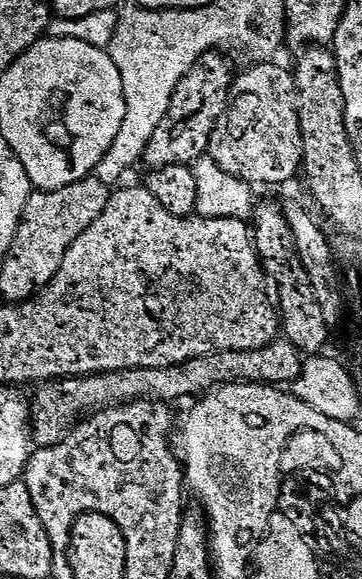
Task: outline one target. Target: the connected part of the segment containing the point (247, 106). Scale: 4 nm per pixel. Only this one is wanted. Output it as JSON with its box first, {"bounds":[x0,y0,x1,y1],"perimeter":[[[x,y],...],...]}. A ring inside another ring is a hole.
{"bounds":[208,64,302,186],"perimeter":[[[254,64],[251,66],[250,69],[247,70],[247,72],[241,73],[239,71],[237,75],[235,75],[234,84],[232,87],[230,87],[230,99],[232,103],[229,105],[228,111],[225,113],[224,119],[220,119],[216,122],[216,126],[214,127],[214,129],[212,130],[212,134],[210,135],[210,146],[208,149],[209,159],[214,160],[216,164],[223,168],[223,170],[228,174],[232,174],[236,178],[240,178],[241,180],[243,180],[243,182],[251,186],[257,186],[257,184],[282,184],[285,182],[285,180],[292,179],[294,175],[299,175],[302,166],[302,135],[300,134],[300,118],[298,117],[298,87],[296,86],[296,82],[294,81],[293,71],[291,71],[289,67],[281,68],[281,66],[278,64]]]}

